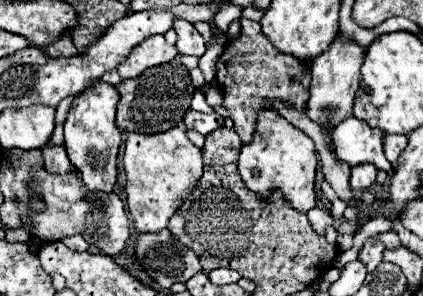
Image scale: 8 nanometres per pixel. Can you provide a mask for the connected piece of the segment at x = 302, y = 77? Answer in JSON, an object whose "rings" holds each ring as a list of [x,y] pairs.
{"rings":[[[240,20],[242,32],[240,38],[228,40],[226,48],[216,64],[216,80],[218,86],[224,92],[224,108],[230,114],[230,120],[234,122],[234,130],[238,132],[240,140],[246,144],[252,140],[254,134],[254,118],[258,112],[266,106],[262,106],[262,100],[274,100],[282,98],[294,104],[298,110],[304,110],[308,86],[310,86],[310,68],[302,60],[280,52],[264,34],[258,22]]]}

